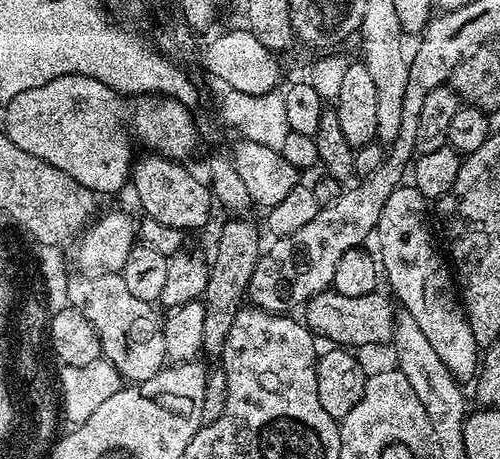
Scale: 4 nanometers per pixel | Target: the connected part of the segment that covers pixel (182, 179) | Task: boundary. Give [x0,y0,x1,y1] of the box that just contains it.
[130,154,214,230]

